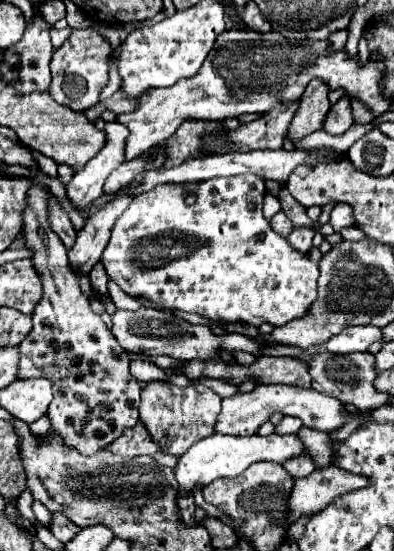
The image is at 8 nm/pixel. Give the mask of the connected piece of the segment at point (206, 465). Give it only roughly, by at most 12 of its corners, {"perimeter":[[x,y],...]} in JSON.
{"perimeter":[[214,432],[178,458],[176,498],[254,462],[304,452],[298,436]]}

